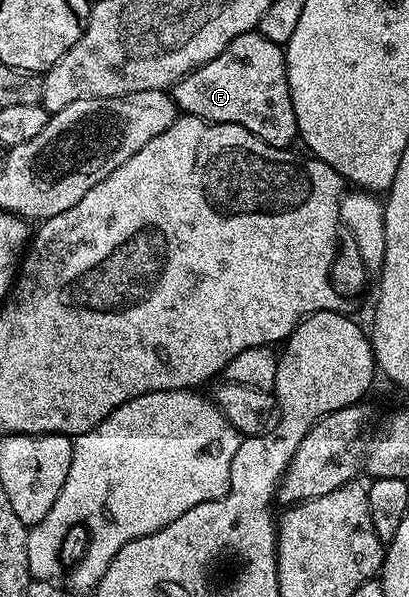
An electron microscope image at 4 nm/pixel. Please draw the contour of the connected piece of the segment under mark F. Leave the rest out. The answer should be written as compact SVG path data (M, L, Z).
M256 29L236 37L224 53L189 71L174 84L172 98L181 114L200 117L209 123L240 125L273 147L289 148L293 144L290 142L298 139L283 44L268 41Z

